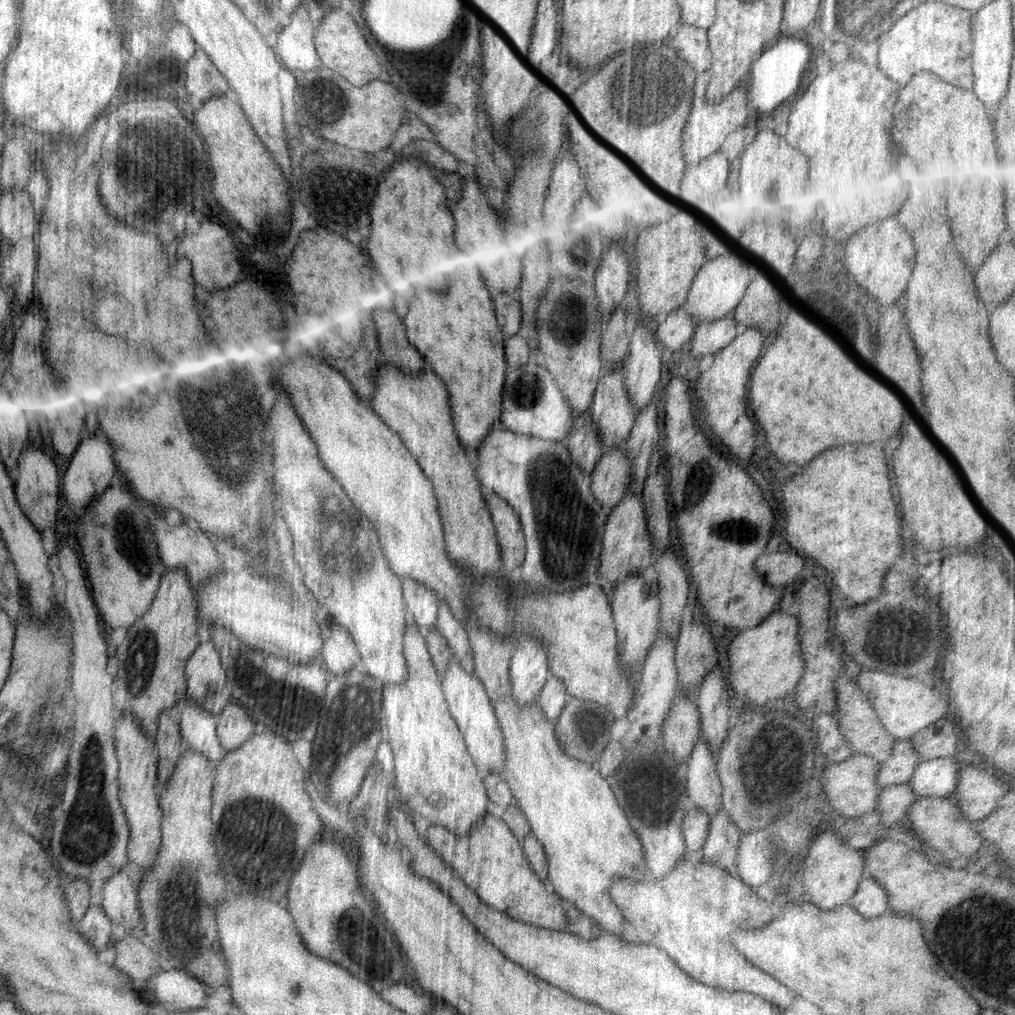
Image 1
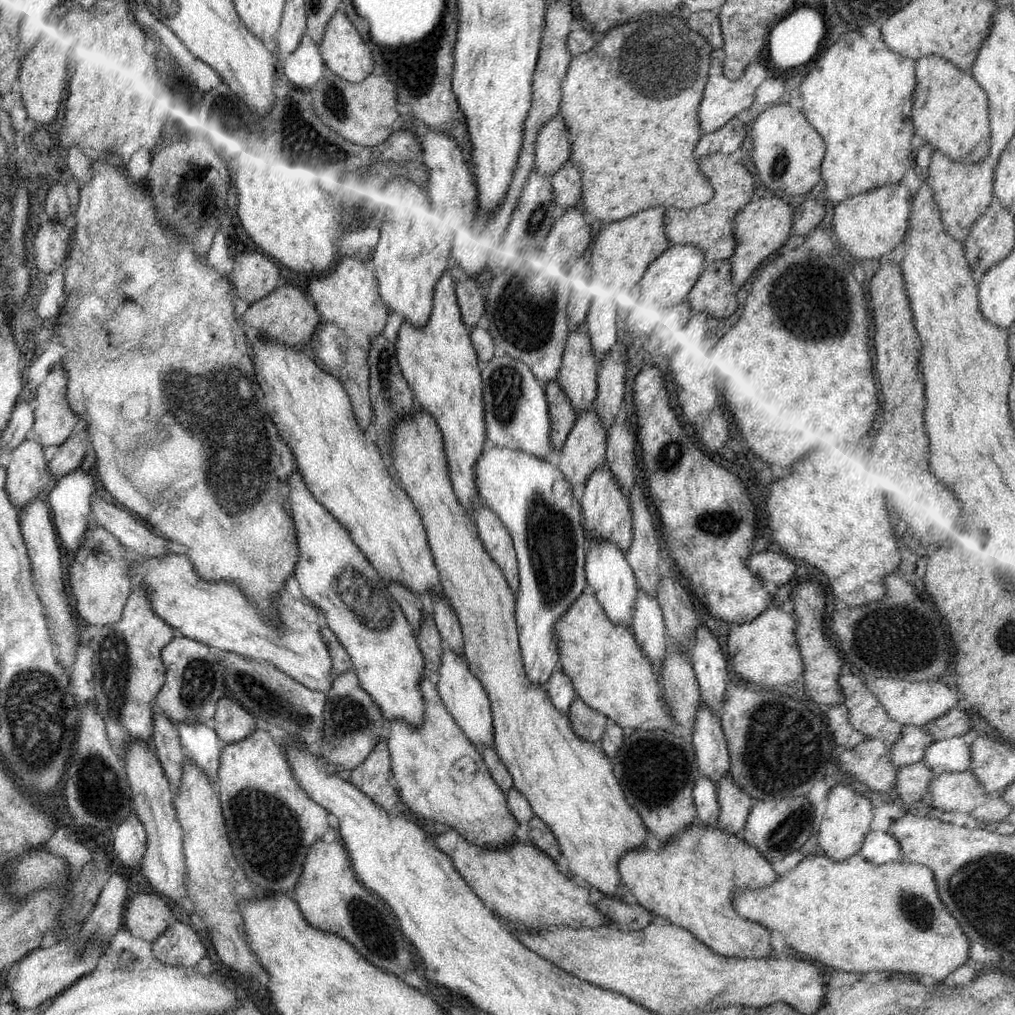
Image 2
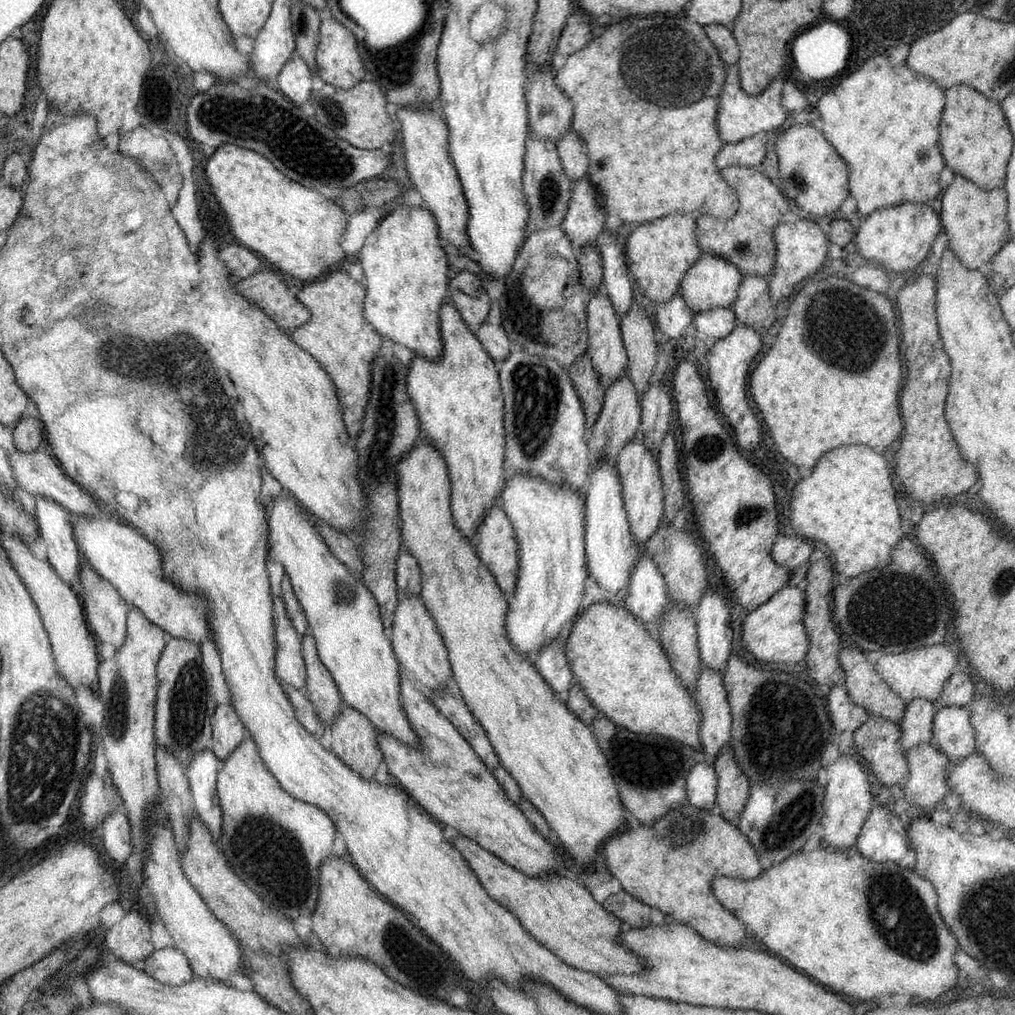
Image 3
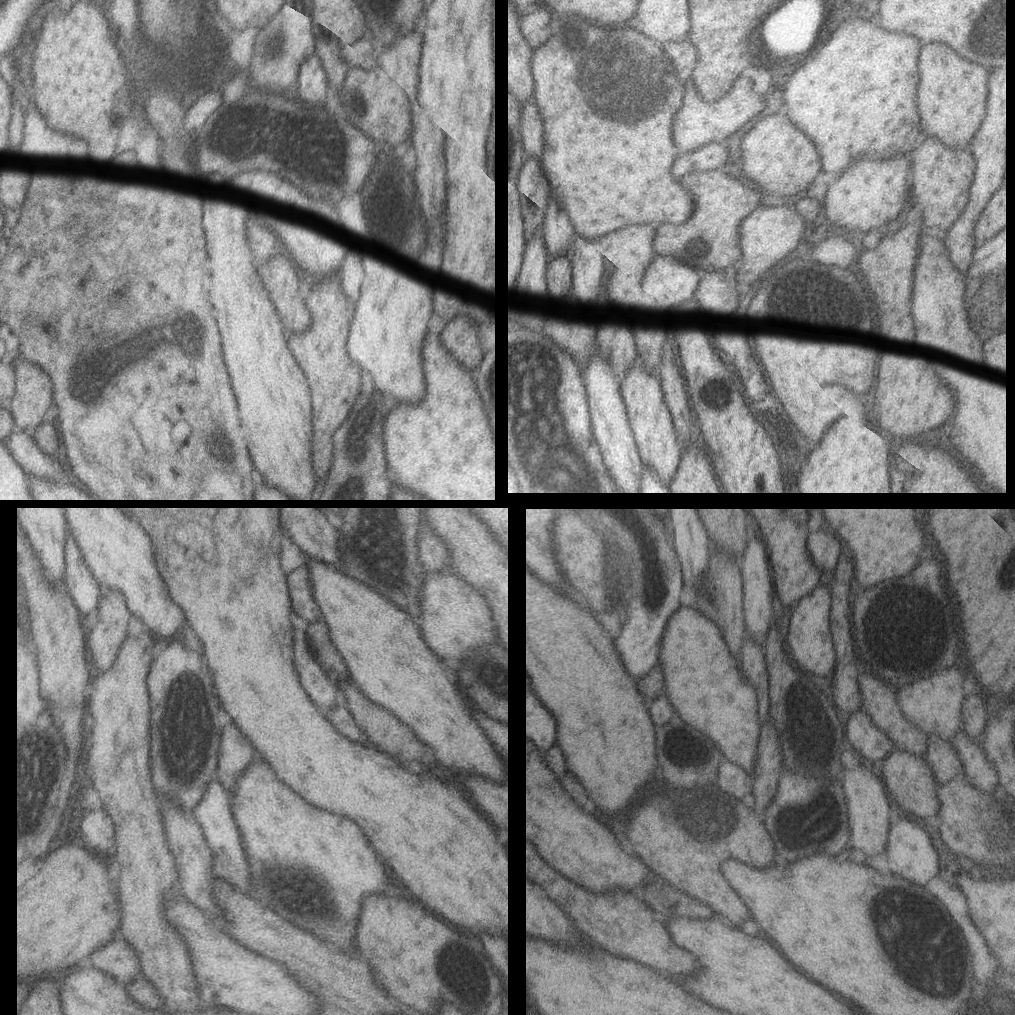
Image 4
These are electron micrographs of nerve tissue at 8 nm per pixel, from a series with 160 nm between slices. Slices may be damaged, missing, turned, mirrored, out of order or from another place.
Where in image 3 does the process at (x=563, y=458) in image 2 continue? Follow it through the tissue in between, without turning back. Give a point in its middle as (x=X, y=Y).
(x=620, y=422)

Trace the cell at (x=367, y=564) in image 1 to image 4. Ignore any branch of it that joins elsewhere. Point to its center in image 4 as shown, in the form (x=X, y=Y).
(x=375, y=635)

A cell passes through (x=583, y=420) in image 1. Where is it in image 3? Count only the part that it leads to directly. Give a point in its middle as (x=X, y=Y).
(x=591, y=388)

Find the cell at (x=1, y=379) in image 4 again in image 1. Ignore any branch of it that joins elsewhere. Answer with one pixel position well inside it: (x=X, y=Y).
(x=37, y=480)

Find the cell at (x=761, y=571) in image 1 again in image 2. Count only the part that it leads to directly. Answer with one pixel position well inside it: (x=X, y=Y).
(x=771, y=567)

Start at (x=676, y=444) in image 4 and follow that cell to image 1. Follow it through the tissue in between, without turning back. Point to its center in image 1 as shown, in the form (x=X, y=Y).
(x=625, y=548)

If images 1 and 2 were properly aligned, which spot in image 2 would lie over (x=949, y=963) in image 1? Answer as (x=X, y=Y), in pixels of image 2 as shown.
(x=953, y=911)

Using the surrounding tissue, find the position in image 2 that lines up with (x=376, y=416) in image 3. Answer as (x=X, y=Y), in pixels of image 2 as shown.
(x=384, y=424)

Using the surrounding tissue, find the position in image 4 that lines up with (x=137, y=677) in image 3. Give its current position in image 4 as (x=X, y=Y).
(x=128, y=682)

